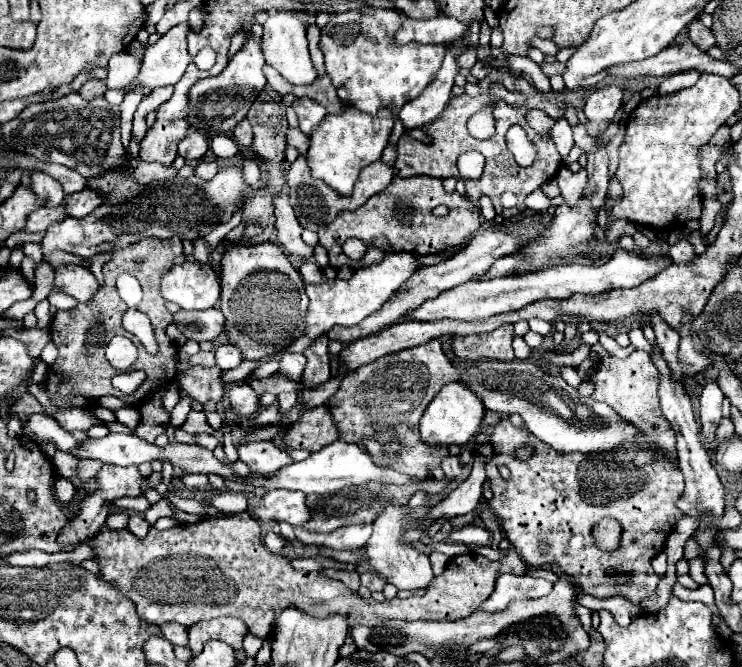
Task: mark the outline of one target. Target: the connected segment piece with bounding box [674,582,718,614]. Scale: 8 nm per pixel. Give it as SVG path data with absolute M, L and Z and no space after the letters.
M678 582L674 584L674 596L680 598L680 600L698 600L698 602L704 602L706 606L710 606L712 614L718 614L718 608L714 606L714 592L708 584L696 588L696 590L684 590Z

